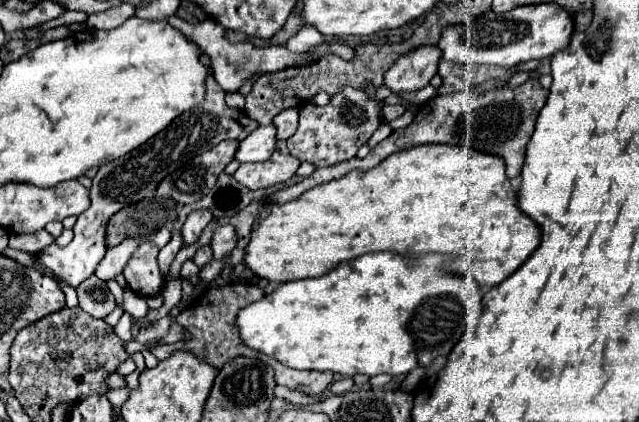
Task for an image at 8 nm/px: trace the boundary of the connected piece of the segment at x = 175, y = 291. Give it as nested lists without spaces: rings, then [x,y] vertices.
[[[167,280],[165,286],[163,286],[163,290],[161,290],[161,296],[163,296],[163,300],[165,300],[161,308],[149,310],[149,314],[147,314],[145,318],[135,320],[135,324],[137,324],[139,328],[143,328],[145,324],[149,324],[149,322],[153,322],[153,320],[165,318],[165,316],[171,312],[171,308],[173,308],[175,304],[179,304],[179,300],[181,300],[181,280]]]

